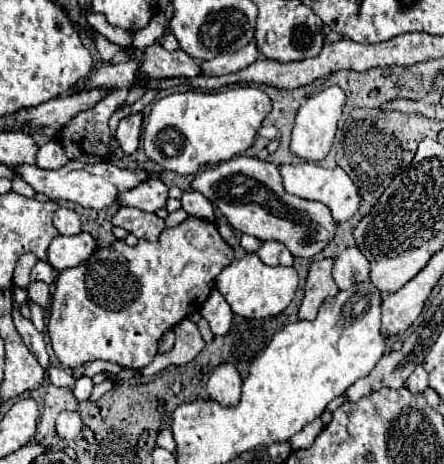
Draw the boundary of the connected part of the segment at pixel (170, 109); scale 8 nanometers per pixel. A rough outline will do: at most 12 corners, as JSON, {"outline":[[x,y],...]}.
{"outline":[[257,87],[159,99],[145,153],[197,173],[251,147],[269,113]]}

